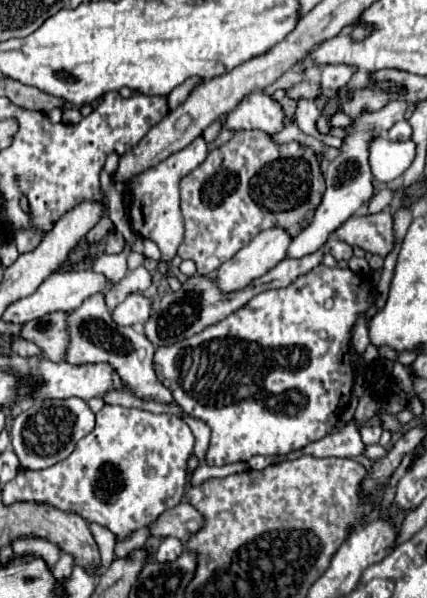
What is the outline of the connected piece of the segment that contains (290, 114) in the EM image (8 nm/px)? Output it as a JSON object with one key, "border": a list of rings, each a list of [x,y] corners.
{"border":[[[284,97],[284,99],[280,101],[280,105],[282,105],[284,119],[286,119],[288,123],[294,123],[294,121],[296,121],[296,107],[298,107],[298,103],[296,103],[294,99],[288,99],[288,97]]]}

